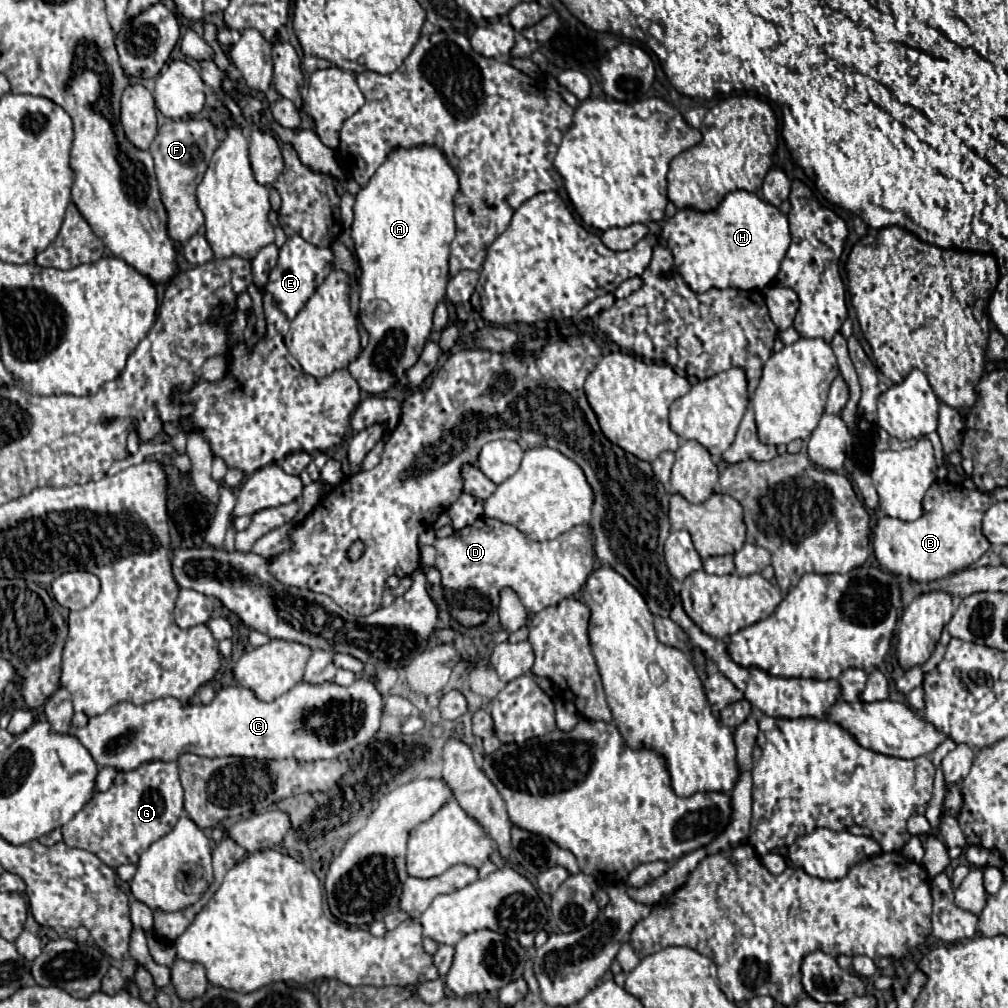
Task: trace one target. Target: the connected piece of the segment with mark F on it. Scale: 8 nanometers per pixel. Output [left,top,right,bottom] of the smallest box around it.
[150,119,218,243]

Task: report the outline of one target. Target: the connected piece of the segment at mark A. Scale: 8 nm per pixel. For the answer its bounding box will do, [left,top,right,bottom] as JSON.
[348,145,458,393]

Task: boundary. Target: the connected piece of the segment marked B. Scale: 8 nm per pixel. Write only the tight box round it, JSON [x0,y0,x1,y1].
[872,481,992,583]

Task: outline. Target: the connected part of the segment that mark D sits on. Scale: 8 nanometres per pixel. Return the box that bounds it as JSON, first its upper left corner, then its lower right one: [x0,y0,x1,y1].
[434,517,594,613]

